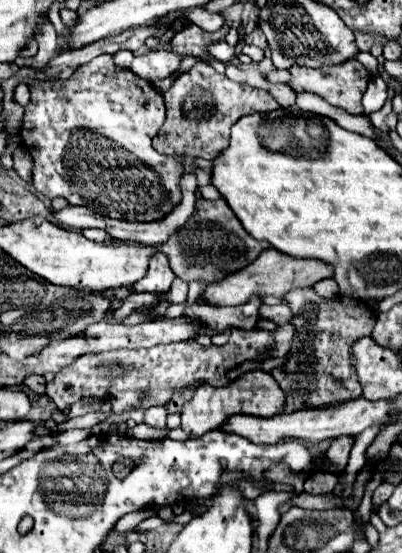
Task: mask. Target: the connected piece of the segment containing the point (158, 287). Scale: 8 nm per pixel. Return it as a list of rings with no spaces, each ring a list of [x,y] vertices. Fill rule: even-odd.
[[[155,252],[155,254],[151,254],[145,278],[135,282],[133,290],[135,292],[159,294],[159,292],[167,292],[171,288],[173,280],[175,280],[175,274],[171,272],[167,256],[163,256],[163,252]]]

